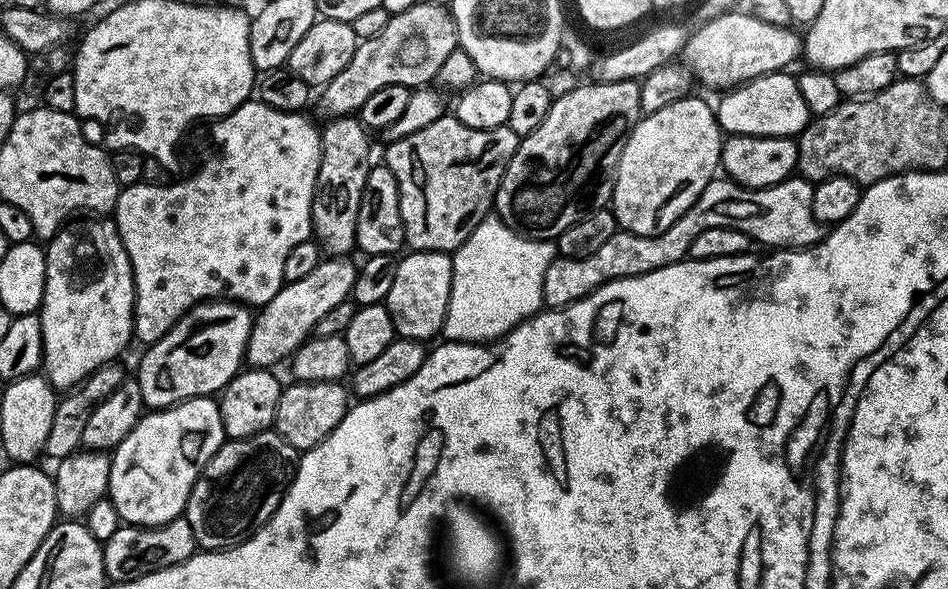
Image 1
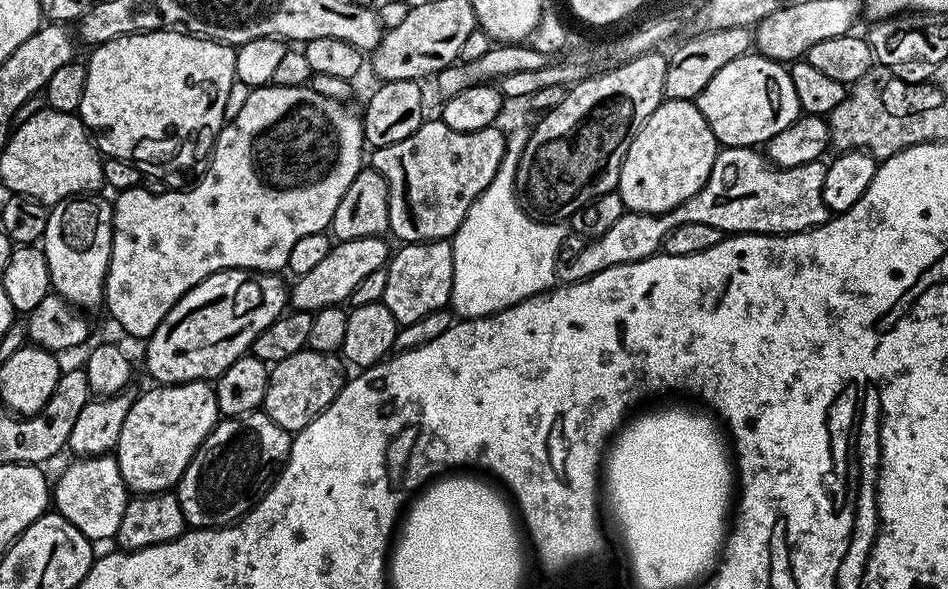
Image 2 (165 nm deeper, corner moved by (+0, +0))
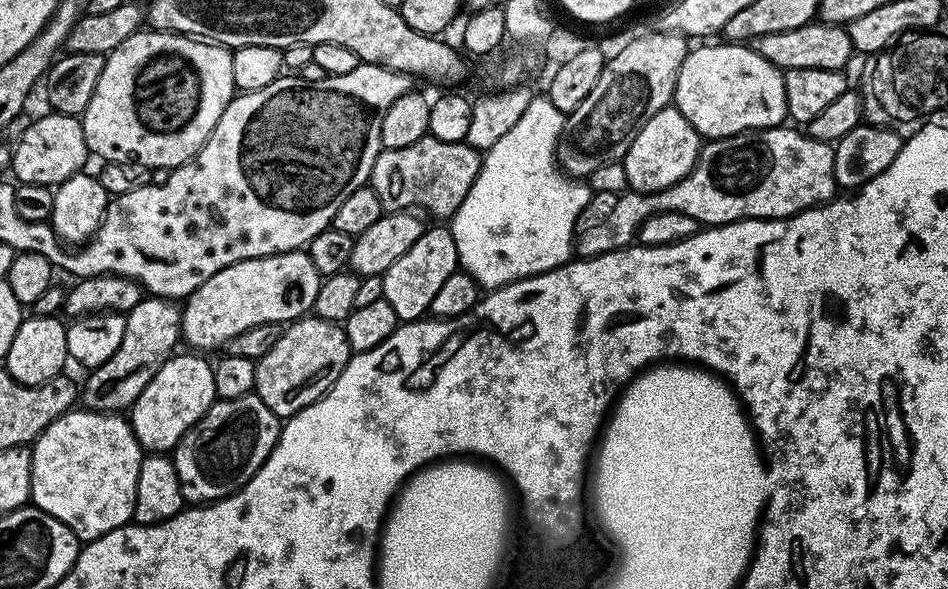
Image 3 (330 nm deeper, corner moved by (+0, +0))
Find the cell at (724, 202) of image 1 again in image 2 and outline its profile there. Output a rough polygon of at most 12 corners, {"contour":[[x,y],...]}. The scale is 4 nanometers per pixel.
{"contour":[[721,147],[668,212],[626,210],[558,250],[561,285],[655,256],[686,222],[787,234],[830,219],[823,159]]}

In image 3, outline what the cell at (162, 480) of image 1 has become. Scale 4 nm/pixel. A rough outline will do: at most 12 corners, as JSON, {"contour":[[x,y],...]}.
{"contour":[[174,354],[131,406],[145,453],[171,453],[218,398],[213,365]]}

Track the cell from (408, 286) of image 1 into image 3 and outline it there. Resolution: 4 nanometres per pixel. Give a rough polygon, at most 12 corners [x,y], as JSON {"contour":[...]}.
{"contour":[[451,227],[422,238],[384,271],[397,321],[419,320],[458,271]]}

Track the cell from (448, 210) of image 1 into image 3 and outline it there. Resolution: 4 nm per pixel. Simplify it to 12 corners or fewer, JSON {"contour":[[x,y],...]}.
{"contour":[[429,134],[381,151],[370,187],[385,213],[450,218],[481,153]]}

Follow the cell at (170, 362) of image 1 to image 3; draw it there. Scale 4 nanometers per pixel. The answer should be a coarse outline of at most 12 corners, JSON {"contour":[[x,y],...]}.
{"contour":[[304,250],[226,266],[183,301],[183,343],[220,350],[312,312]]}

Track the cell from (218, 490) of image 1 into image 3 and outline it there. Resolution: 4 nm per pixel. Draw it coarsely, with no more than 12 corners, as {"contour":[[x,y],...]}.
{"contour":[[249,394],[217,398],[174,449],[189,505],[240,491],[280,440]]}

